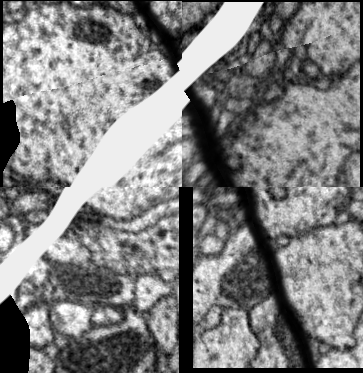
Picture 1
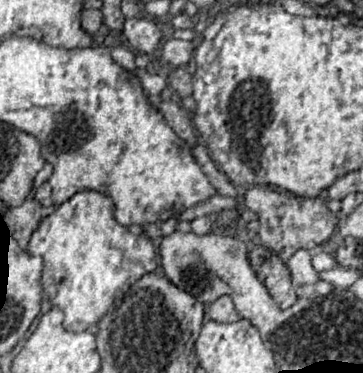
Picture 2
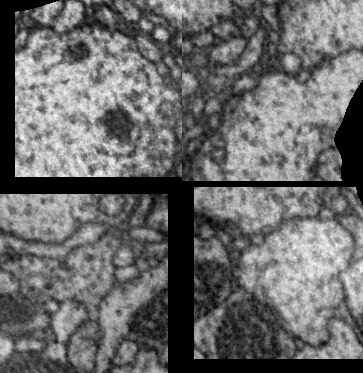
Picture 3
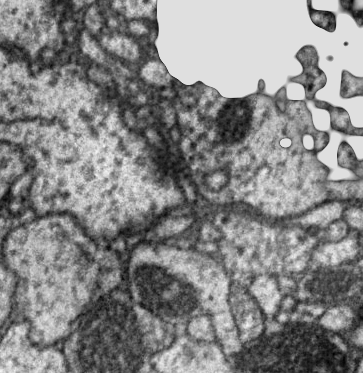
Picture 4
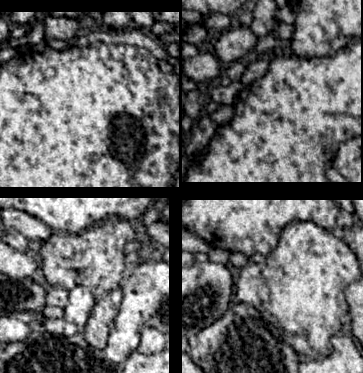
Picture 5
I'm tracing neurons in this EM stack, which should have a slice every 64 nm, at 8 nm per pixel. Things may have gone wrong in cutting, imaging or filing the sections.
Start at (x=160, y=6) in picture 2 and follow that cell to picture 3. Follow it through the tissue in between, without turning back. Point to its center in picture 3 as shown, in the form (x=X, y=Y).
(x=206, y=39)

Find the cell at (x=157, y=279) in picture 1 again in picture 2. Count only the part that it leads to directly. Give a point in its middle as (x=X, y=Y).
(x=299, y=268)

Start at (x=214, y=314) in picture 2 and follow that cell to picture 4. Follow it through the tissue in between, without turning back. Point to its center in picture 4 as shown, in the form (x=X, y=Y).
(x=199, y=328)

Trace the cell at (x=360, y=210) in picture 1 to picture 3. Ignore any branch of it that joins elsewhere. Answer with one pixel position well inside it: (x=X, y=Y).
(x=339, y=205)

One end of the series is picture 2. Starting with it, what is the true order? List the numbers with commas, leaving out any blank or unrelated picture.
2, 5, 4, 3, 1

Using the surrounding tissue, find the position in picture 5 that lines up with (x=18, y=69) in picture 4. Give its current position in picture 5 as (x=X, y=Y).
(x=341, y=64)

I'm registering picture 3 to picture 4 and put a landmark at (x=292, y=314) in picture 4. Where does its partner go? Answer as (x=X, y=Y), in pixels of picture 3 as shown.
(x=38, y=340)

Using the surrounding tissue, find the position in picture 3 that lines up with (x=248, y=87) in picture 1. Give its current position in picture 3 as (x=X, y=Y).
(x=225, y=78)

